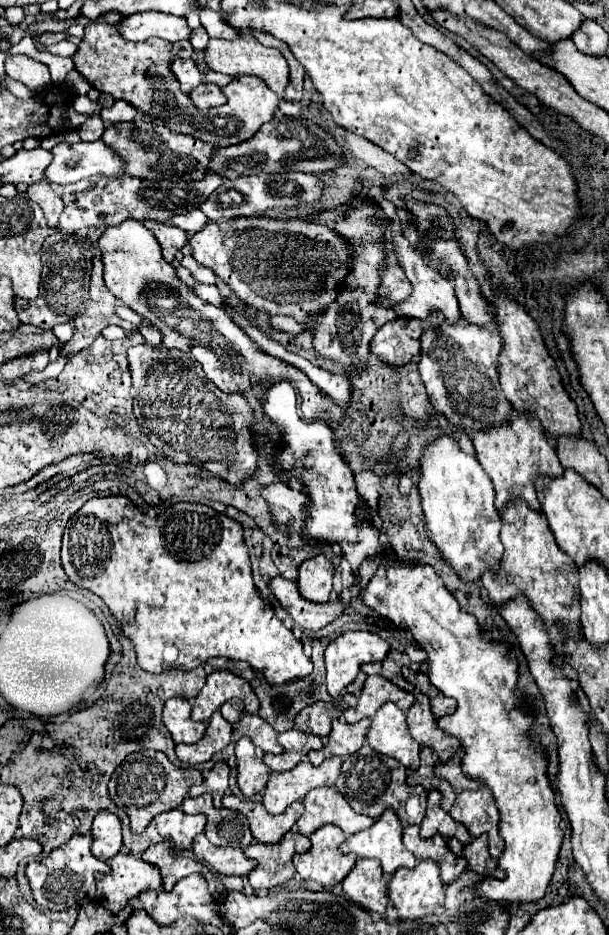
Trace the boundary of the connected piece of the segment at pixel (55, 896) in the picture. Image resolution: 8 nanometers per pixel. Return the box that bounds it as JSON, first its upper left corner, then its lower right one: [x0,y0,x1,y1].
[26,835,108,911]

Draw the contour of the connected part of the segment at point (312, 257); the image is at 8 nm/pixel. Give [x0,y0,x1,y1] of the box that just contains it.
[190,217,352,329]

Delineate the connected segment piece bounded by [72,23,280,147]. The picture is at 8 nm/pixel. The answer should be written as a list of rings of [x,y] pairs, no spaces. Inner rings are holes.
[[[92,23],[84,29],[84,37],[78,45],[78,51],[72,55],[72,61],[76,71],[80,71],[100,93],[110,93],[114,99],[124,99],[138,107],[142,113],[162,119],[174,133],[192,135],[210,145],[228,147],[242,143],[274,117],[280,97],[272,93],[272,89],[268,89],[264,81],[248,75],[234,77],[226,87],[222,87],[222,93],[228,99],[224,105],[206,113],[196,109],[188,95],[178,89],[180,83],[170,71],[170,61],[174,57],[190,57],[192,51],[194,49],[190,41],[178,41],[174,45],[156,37],[140,43],[124,41],[124,37],[116,33],[116,25]]]

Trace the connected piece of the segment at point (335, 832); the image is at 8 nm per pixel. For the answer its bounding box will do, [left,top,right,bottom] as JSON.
[294,825,356,889]

